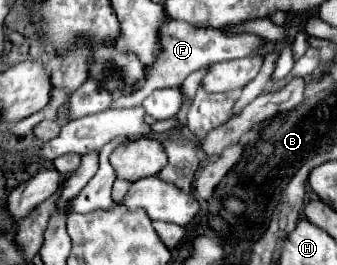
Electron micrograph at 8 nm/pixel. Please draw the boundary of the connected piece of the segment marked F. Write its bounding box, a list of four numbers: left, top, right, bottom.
[112,18,262,108]

